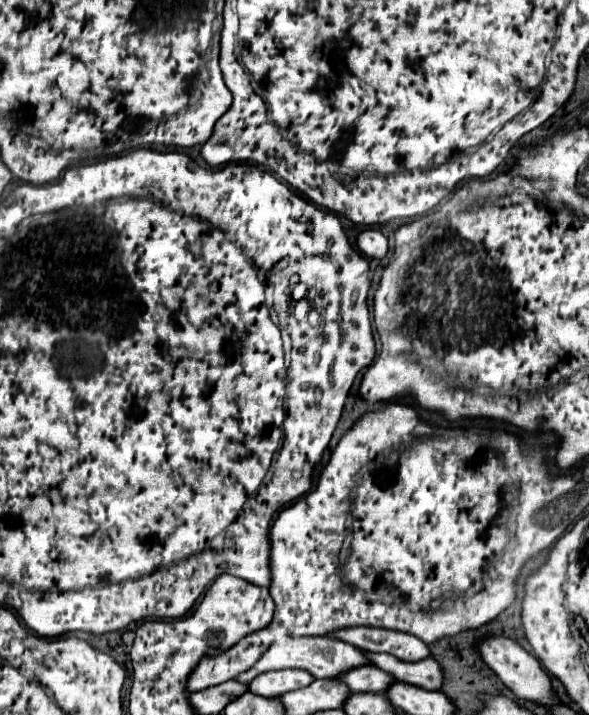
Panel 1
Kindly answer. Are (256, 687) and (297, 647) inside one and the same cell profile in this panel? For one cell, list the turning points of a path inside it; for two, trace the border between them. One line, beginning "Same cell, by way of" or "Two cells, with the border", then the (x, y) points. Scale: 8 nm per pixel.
Two cells, with the border (247, 685), (256, 676), (264, 672), (285, 669), (307, 670), (315, 679)

